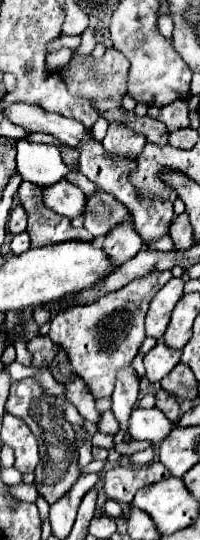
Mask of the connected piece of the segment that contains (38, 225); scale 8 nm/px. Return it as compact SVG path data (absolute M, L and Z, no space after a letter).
M22 182L18 188L18 196L20 204L28 212L28 234L32 240L32 248L60 244L64 240L94 240L92 234L88 234L84 228L72 228L66 216L48 210L40 200L40 186Z

